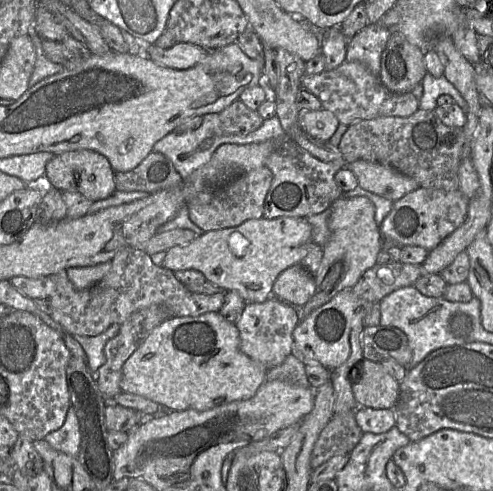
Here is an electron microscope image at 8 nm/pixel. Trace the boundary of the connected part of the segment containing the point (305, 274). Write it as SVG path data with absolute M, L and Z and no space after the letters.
M301 265L285 269L275 280L273 295L292 306L304 306L314 295L315 276Z

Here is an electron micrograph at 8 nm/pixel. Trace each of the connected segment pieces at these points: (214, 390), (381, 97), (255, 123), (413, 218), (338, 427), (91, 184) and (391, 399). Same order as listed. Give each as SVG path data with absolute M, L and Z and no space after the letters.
M219 312L168 319L154 328L127 359L121 391L147 398L173 411L206 411L252 398L268 371L240 350L239 331Z
M359 61L344 62L333 70L324 70L319 74L305 74L301 80L301 87L319 98L322 107L331 111L339 122L345 125L384 116L407 117L419 110L420 100L411 92L400 94L389 91L382 84L379 76L373 74L365 64Z
M239 99L221 111L219 116L225 134L246 135L257 130L264 121L257 110L249 109Z
M418 188L393 203L390 213L380 226L381 235L383 238L397 242L399 247L420 246L431 251L465 222L469 203L470 199L459 190Z
M355 410L334 414L314 445L311 467L315 469L337 455L349 455L363 434L355 420Z
M82 149L54 155L46 165L45 177L51 187L61 192L78 192L93 202L108 198L116 191L115 171L105 156L93 150Z
M363 359L351 386L358 407L394 409L399 398L399 381L387 373L380 363Z

